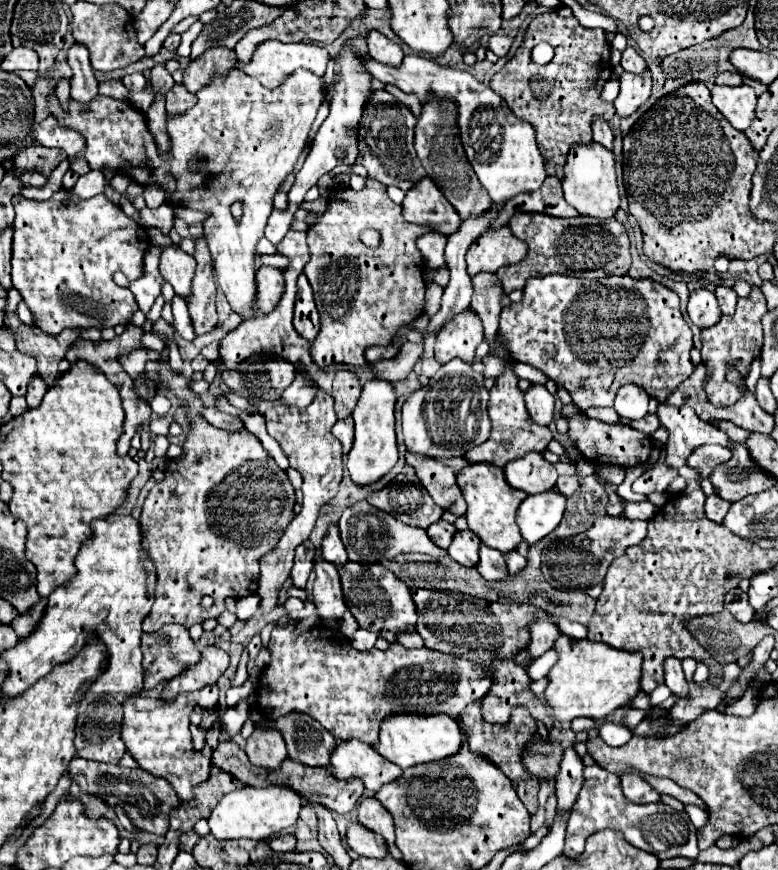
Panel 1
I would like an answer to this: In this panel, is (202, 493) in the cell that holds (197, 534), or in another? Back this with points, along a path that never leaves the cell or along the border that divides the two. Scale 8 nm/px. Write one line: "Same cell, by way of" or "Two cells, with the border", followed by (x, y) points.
Same cell, by way of (198, 517)

